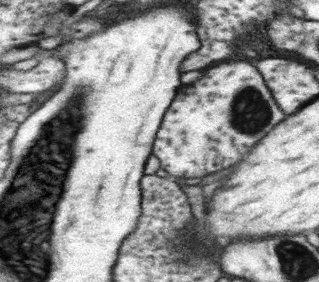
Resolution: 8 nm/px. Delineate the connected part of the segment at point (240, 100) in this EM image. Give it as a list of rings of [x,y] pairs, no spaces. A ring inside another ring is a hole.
[[[227,61],[225,65],[207,69],[205,75],[197,83],[185,85],[181,89],[181,97],[177,97],[177,101],[173,103],[173,109],[169,109],[169,113],[165,115],[165,125],[161,125],[161,133],[157,135],[154,145],[154,155],[161,161],[160,163],[163,163],[161,168],[177,177],[203,177],[207,173],[217,173],[227,167],[233,167],[277,123],[281,123],[287,117],[279,109],[279,105],[273,97],[263,75],[257,71],[255,65],[251,65],[247,61]],[[203,119],[211,119],[211,121],[207,121],[209,123],[207,127],[203,127],[203,123],[201,123]]]

